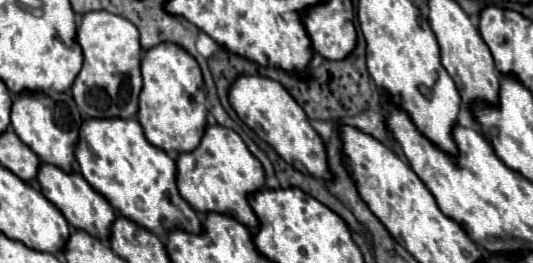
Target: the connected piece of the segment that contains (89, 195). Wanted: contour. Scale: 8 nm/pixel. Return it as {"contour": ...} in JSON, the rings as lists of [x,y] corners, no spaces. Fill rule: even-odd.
{"contour":[[[41,161],[39,171],[37,171],[37,183],[41,187],[41,193],[65,215],[67,223],[75,229],[83,229],[89,235],[107,241],[109,235],[109,227],[115,219],[113,215],[113,207],[107,203],[107,199],[103,199],[103,195],[99,195],[85,179],[83,175],[79,175],[77,171],[63,171],[51,163]]]}

